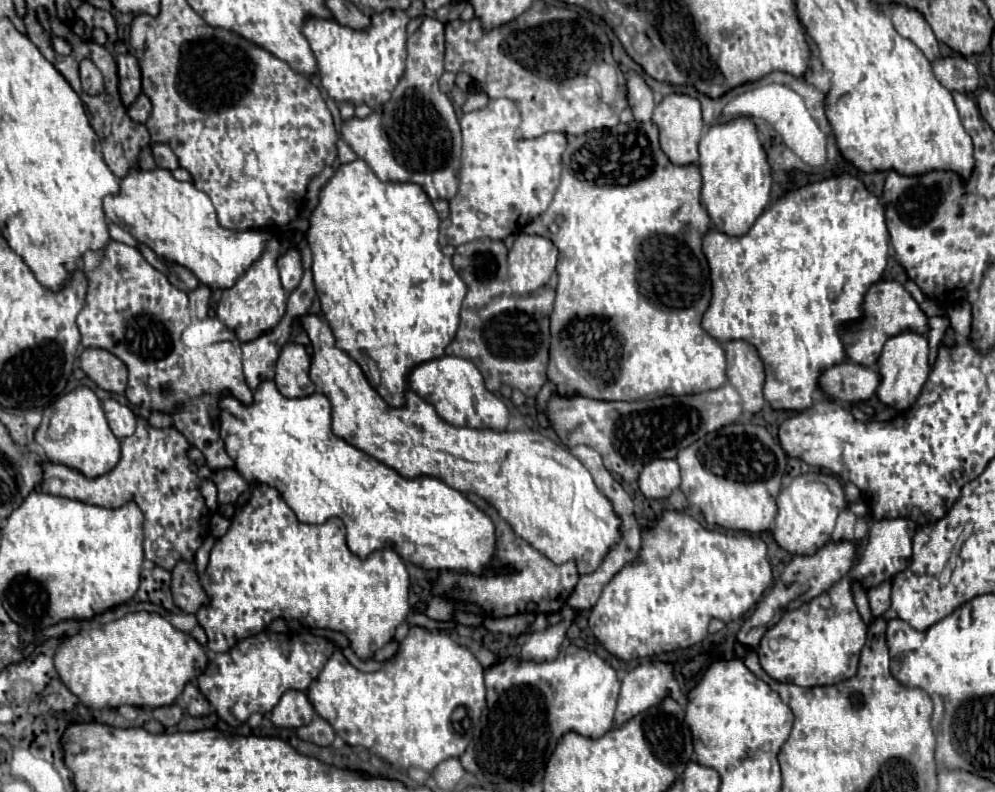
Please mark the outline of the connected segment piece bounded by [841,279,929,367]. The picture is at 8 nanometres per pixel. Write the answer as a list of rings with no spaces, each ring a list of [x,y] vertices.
[[[883,279],[883,281],[875,283],[865,295],[863,309],[865,309],[863,319],[855,325],[849,325],[845,331],[841,331],[841,335],[843,335],[849,359],[855,363],[861,363],[865,367],[877,367],[883,345],[887,343],[889,337],[899,335],[901,331],[913,331],[919,335],[925,335],[929,331],[927,315],[921,311],[919,303],[911,297],[911,293],[897,281]]]

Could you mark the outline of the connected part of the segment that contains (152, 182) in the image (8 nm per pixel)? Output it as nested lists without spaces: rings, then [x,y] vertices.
[[[131,169],[131,173],[121,179],[121,191],[105,197],[103,209],[111,223],[151,247],[161,259],[187,267],[211,289],[233,287],[237,279],[261,259],[267,241],[271,241],[271,235],[265,231],[231,231],[221,227],[209,195],[199,191],[193,183],[173,179],[167,169]]]

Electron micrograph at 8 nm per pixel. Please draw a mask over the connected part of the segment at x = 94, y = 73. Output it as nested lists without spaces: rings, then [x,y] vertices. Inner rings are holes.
[[[83,59],[79,65],[81,71],[81,83],[83,83],[83,91],[89,95],[99,95],[105,87],[103,87],[103,75],[101,71],[97,71],[95,63],[91,59]]]

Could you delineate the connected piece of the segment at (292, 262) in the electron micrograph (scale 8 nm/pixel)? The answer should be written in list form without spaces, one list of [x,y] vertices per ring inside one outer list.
[[[289,247],[277,261],[277,267],[279,267],[279,275],[281,275],[281,283],[283,283],[283,289],[287,293],[291,293],[299,281],[301,281],[301,275],[303,275],[303,265],[301,265],[301,253],[297,247]]]

